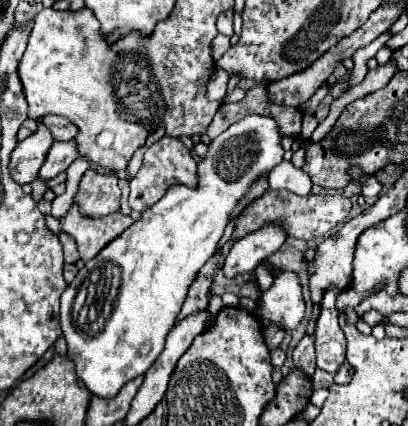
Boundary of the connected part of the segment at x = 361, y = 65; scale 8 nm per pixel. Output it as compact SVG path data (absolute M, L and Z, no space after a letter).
M388 31L378 36L374 41L366 47L360 48L354 53L352 59L354 61L354 69L352 69L352 77L350 81L354 81L354 85L362 83L368 73L367 62L375 57L378 50L392 37Z

